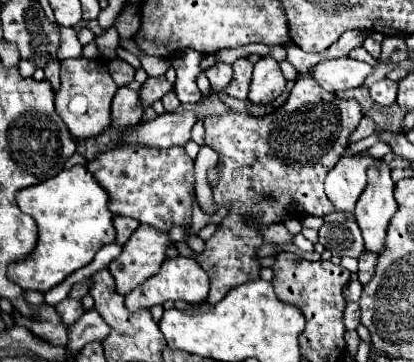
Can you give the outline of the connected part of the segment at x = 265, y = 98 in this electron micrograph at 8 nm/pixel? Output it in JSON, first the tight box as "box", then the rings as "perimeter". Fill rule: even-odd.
{"box":[247,56,287,104],"perimeter":[[[265,56],[253,68],[253,80],[247,98],[253,104],[271,104],[283,92],[285,84],[287,80],[279,70],[279,64],[273,58]]]}

